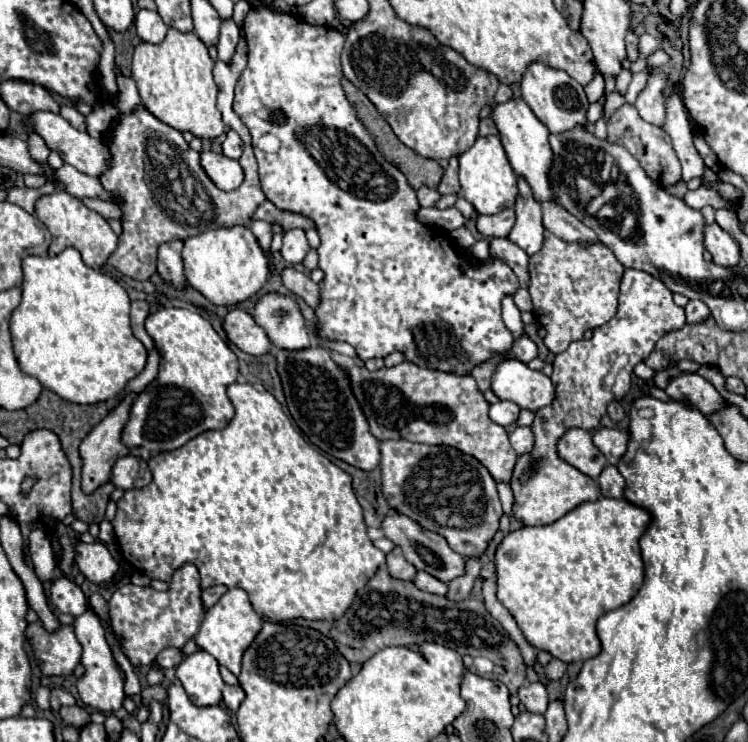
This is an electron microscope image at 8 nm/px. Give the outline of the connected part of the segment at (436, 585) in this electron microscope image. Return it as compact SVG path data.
M417 572L415 576L415 586L423 592L429 592L429 594L437 594L437 596L445 596L447 594L447 584L429 576L427 572Z

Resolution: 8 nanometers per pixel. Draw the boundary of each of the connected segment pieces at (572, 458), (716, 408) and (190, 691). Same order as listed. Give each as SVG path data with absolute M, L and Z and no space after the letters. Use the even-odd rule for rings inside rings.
M569 428L557 442L557 454L567 464L575 466L583 474L597 478L601 470L607 466L605 456L601 456L599 448L593 444L591 434L581 428Z
M683 374L679 378L673 378L665 392L671 400L687 402L691 408L697 408L707 418L727 408L725 400L715 390L715 386L699 374Z
M197 650L177 666L177 680L183 684L189 700L195 706L215 706L221 702L221 690L225 686L217 660Z

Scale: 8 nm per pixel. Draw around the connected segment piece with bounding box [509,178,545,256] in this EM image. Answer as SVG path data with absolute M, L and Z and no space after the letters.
M519 178L519 196L515 202L517 222L509 234L509 240L523 248L529 256L535 254L543 244L543 224L541 224L541 204L533 200L529 184Z

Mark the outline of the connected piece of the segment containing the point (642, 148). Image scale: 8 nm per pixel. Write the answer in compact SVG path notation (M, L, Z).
M623 104L617 114L607 122L607 140L611 144L619 144L623 146L627 152L631 152L631 156L635 156L641 164L641 168L647 172L647 176L659 184L661 188L669 188L675 186L681 180L681 164L679 158L673 150L673 144L669 140L669 134L663 128L657 128L645 120L641 120L639 112L635 106L631 104Z

